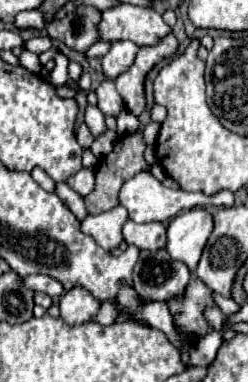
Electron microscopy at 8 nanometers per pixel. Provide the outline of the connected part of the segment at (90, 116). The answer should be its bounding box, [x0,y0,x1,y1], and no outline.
[84,106,106,136]

